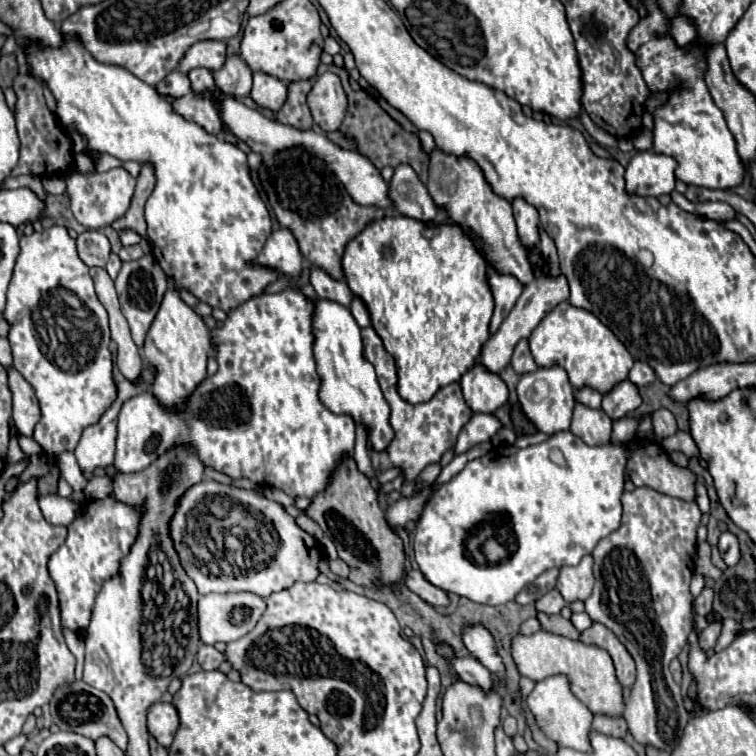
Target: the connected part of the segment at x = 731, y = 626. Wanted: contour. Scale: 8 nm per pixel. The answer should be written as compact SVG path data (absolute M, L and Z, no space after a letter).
M725 619L725 621L723 621L721 635L719 635L717 645L715 645L715 651L725 649L725 647L727 647L727 645L733 641L733 637L735 637L739 631L741 631L741 627L739 627L739 623L737 623L735 619Z

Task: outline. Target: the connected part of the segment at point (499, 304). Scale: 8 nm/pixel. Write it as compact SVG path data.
M493 263L487 265L487 281L493 293L493 301L495 301L495 311L493 311L493 319L489 325L489 331L495 333L495 329L499 329L501 321L509 315L509 311L515 307L517 299L523 293L523 283L519 283L515 277L499 273L495 269Z

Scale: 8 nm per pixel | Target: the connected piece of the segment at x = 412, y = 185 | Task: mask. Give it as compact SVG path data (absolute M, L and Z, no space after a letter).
M399 165L395 169L393 179L389 181L389 191L393 205L401 215L417 219L421 223L437 221L437 205L409 165Z

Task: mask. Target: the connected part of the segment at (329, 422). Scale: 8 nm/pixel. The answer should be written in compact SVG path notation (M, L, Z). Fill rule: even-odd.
M297 287L295 289L285 289L281 293L273 293L273 295L259 295L253 297L249 301L245 301L243 305L235 307L233 311L227 313L227 319L221 327L215 327L215 347L217 347L217 363L219 363L219 371L213 377L207 377L203 381L203 385L199 385L199 389L189 397L187 401L187 409L181 413L171 413L167 409L163 409L155 397L145 391L139 393L131 399L127 399L119 411L119 423L117 423L117 453L115 453L115 469L119 473L137 473L143 471L147 465L151 465L151 461L155 461L159 455L163 455L171 445L175 445L175 441L191 441L191 445L195 445L199 459L207 465L213 467L229 477L247 477L259 485L271 485L277 489L283 489L287 495L295 497L315 497L315 493L321 493L327 485L327 477L331 475L331 469L335 469L335 465L339 463L339 457L345 457L347 453L353 453L353 445L355 445L355 423L351 421L351 417L343 417L343 415L335 415L331 413L325 405L321 405L317 393L319 393L319 375L317 375L317 367L315 367L315 357L313 357L313 343L315 343L315 335L313 335L313 315L315 315L315 305L311 299L307 299Z

